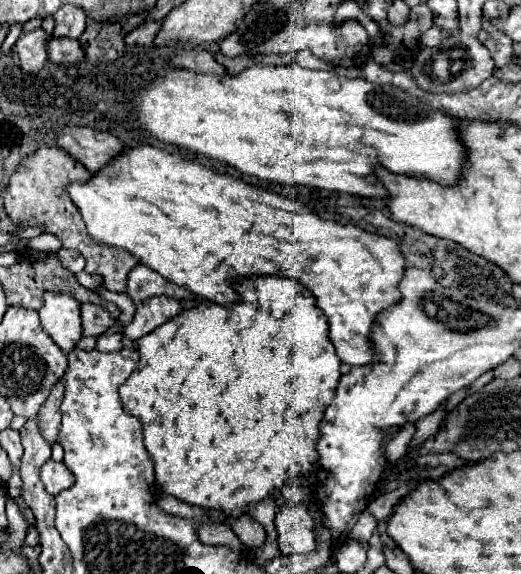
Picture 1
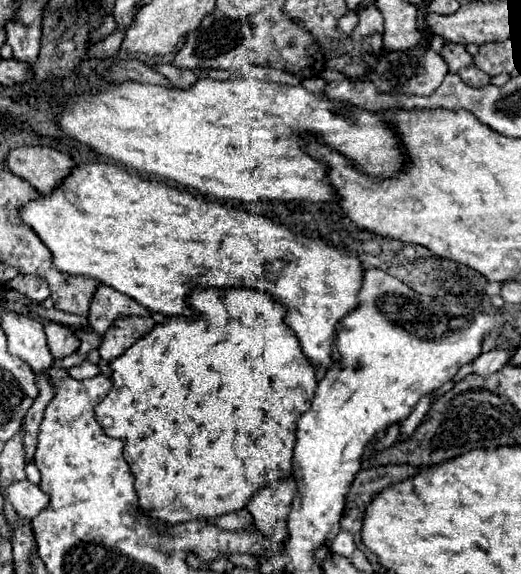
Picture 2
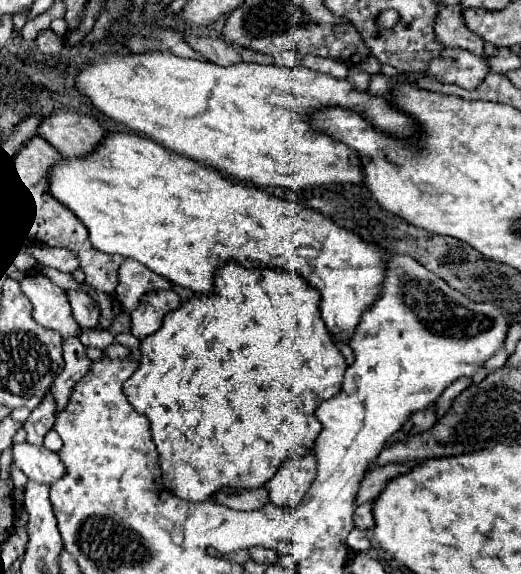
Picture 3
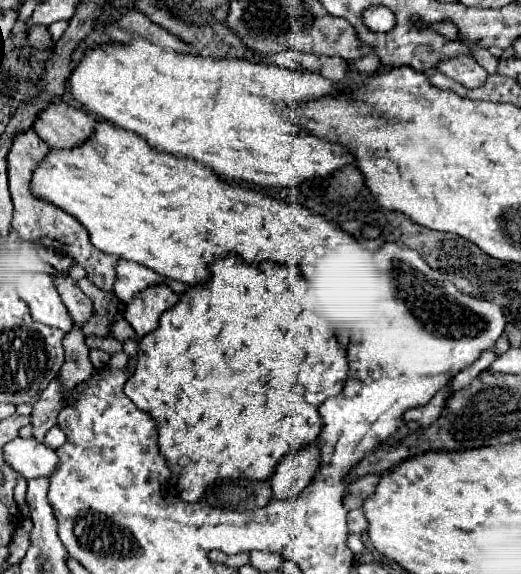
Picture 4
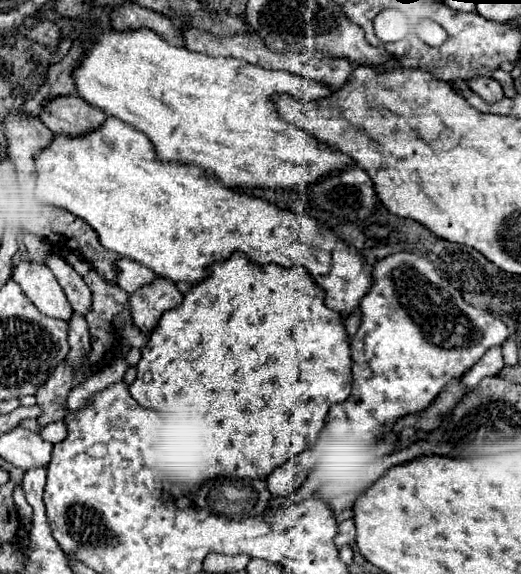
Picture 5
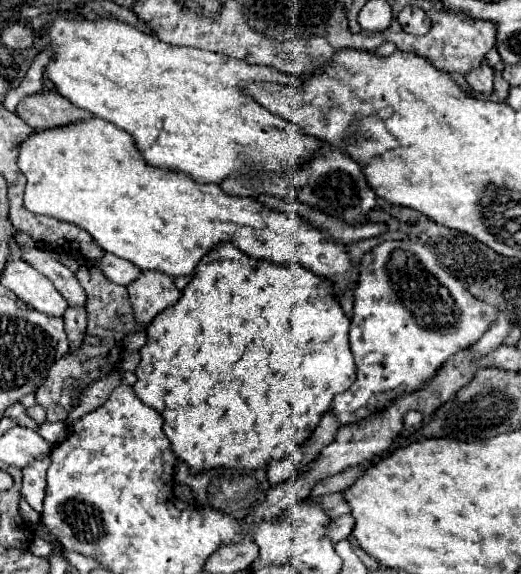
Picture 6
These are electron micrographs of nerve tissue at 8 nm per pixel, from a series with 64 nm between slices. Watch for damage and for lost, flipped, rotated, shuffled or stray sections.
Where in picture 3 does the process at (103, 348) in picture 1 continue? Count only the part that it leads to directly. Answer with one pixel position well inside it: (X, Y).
(116, 351)

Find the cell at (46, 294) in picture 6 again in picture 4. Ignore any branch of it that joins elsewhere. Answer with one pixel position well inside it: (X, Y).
(47, 308)

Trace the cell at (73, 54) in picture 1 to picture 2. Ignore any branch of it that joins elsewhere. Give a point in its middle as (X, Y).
(11, 72)

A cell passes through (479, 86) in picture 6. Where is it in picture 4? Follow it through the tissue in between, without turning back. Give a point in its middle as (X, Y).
(463, 68)

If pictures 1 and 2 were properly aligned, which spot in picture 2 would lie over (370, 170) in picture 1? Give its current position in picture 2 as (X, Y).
(331, 179)

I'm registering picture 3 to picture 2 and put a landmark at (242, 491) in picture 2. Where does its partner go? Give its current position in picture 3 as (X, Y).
(263, 476)

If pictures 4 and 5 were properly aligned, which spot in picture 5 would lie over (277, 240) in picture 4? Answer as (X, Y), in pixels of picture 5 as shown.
(284, 246)

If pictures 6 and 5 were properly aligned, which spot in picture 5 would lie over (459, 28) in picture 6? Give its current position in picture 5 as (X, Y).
(474, 41)

